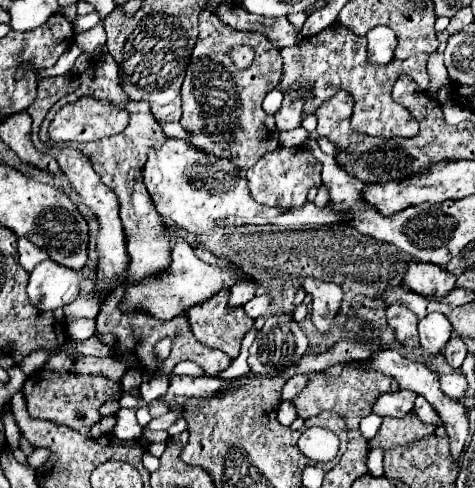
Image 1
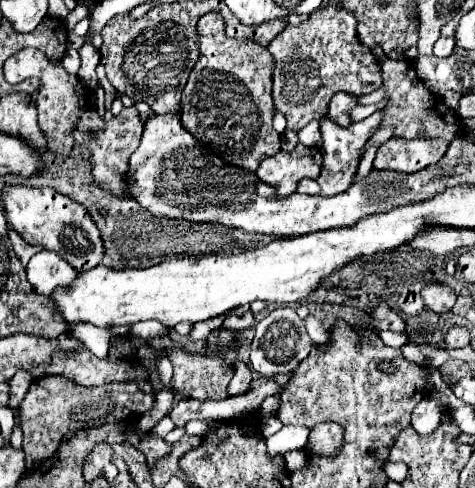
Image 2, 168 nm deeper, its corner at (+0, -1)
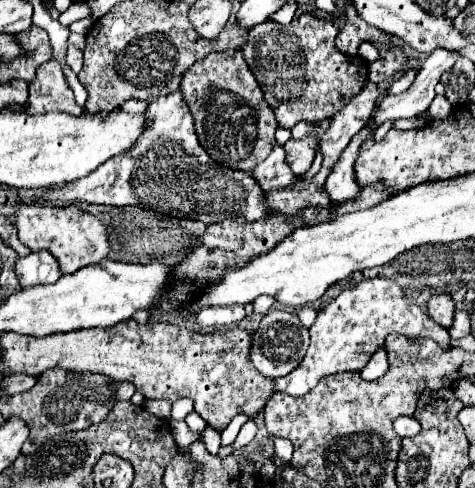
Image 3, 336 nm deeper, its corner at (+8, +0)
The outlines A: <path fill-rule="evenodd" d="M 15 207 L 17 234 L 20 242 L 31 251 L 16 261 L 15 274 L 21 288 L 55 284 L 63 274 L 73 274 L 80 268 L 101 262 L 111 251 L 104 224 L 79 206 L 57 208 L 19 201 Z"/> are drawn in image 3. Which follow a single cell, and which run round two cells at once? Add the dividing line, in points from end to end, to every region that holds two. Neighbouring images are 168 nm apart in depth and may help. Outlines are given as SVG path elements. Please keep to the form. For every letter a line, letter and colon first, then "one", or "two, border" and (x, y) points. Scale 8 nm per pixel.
A: two, border (31, 251), (47, 249), (56, 260), (59, 272), (62, 275)

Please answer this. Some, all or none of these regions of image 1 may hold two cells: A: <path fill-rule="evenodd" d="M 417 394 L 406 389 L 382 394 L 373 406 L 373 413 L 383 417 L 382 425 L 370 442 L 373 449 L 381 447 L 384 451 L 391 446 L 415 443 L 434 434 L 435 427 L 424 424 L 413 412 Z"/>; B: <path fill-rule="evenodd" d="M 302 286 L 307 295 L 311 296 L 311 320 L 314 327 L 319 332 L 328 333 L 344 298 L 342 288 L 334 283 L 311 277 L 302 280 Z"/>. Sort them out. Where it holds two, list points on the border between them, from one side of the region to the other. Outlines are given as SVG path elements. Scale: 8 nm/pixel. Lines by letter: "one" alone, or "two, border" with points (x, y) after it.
A: two, border (412, 411), (410, 410), (401, 417), (383, 417)
B: one

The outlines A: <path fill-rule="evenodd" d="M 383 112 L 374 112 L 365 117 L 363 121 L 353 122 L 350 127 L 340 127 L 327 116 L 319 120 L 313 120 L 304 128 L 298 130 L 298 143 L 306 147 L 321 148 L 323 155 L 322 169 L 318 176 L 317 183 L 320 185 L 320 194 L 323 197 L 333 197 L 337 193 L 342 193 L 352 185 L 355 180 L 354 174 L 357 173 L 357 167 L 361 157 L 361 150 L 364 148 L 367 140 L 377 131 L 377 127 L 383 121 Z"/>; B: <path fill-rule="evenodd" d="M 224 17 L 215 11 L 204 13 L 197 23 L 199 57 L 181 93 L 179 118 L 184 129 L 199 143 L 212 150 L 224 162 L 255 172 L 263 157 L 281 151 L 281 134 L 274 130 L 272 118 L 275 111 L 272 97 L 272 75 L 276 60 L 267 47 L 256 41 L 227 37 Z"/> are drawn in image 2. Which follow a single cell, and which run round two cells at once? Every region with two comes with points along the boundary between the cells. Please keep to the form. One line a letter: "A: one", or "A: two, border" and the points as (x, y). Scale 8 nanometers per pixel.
A: two, border (319, 120), (318, 131), (321, 147)
B: one

